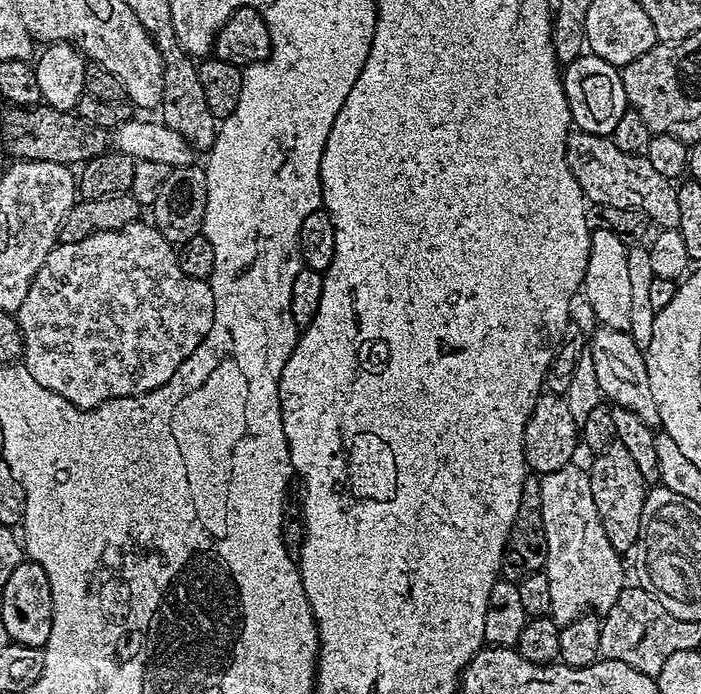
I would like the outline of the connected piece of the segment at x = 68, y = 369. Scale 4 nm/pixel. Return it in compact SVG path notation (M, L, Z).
M137 222L122 226L118 230L95 232L82 238L82 242L57 243L56 247L50 250L46 262L42 262L42 270L38 270L34 282L30 282L30 290L22 306L14 314L16 323L20 325L20 337L24 339L22 367L28 371L30 378L34 378L34 382L46 386L46 390L54 390L54 394L62 394L62 398L66 398L66 402L76 408L97 408L102 406L102 402L110 402L114 398L141 396L165 384L178 370L178 366L182 366L182 362L186 362L186 358L190 358L190 354L198 350L206 334L210 334L210 326L214 326L214 294L211 283L182 274L180 261L177 249L169 240L162 238L156 225L151 222Z

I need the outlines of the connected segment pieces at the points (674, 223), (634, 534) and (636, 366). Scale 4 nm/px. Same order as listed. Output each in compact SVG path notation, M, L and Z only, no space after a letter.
M576 130L568 138L566 162L570 174L574 174L578 186L584 191L585 201L615 208L637 208L648 215L648 219L653 225L660 224L656 226L661 229L678 229L676 188L673 181L662 178L662 174L658 174L658 170L654 170L654 166L650 166L647 155L626 154L626 150L618 150L618 146L614 146L614 142L607 136L595 136L589 132Z
M613 442L591 458L592 468L587 469L587 474L594 506L598 506L598 518L602 518L602 526L606 530L606 538L610 538L610 546L614 546L616 552L627 554L640 543L642 502L646 491L642 473L638 471L634 458L630 458L626 446L619 442Z
M600 326L597 329L592 336L590 355L594 362L594 375L598 377L601 397L619 408L638 414L642 422L653 426L659 425L658 405L654 403L650 378L646 374L645 349L638 347L628 331L614 330L607 326Z

